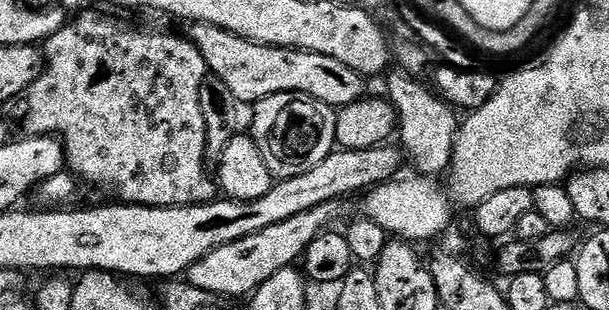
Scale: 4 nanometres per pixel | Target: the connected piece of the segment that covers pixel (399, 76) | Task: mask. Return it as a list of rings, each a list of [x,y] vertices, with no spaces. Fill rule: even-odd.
[[[392,68],[386,74],[386,77],[388,76],[386,96],[395,107],[397,137],[403,140],[402,148],[409,157],[411,152],[411,157],[419,168],[416,170],[420,174],[446,174],[450,170],[452,159],[455,158],[455,141],[459,138],[461,124],[460,114],[456,112],[451,102],[440,96],[428,82],[427,86],[425,82],[415,78],[418,76],[410,68],[402,68],[395,70]]]

